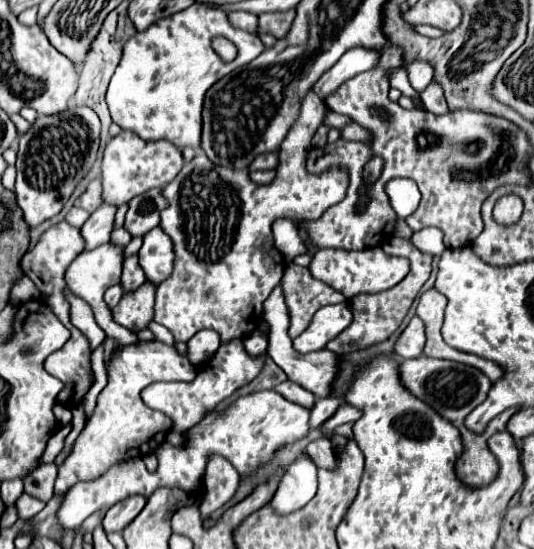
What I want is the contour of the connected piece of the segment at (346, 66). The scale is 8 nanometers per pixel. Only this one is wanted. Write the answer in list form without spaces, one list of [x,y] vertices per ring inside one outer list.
[[[353,48],[345,56],[341,56],[341,60],[333,68],[327,70],[323,80],[319,80],[313,86],[313,92],[317,92],[317,96],[325,100],[329,94],[333,94],[333,90],[337,90],[337,86],[341,86],[341,82],[353,78],[363,70],[369,70],[377,60],[379,60],[379,54],[375,50]]]

